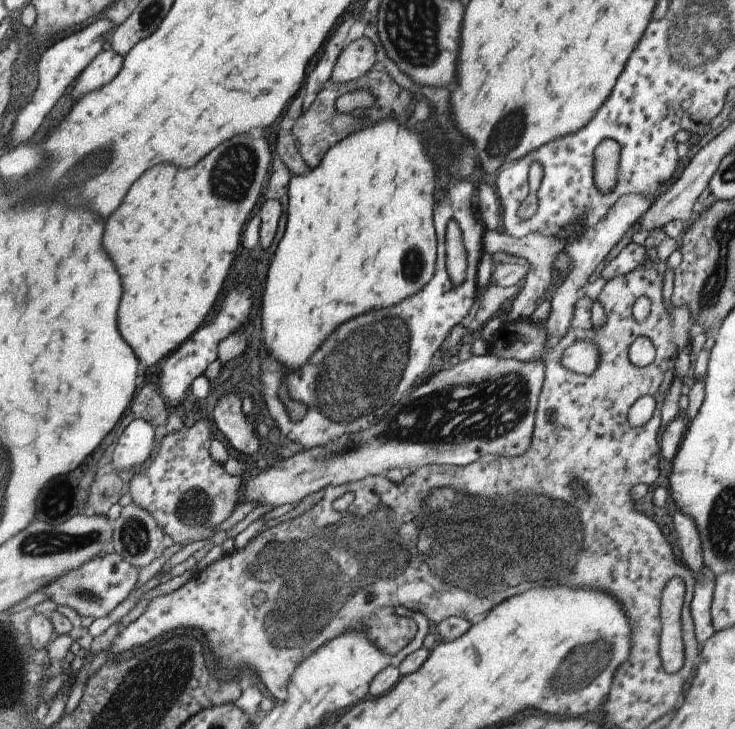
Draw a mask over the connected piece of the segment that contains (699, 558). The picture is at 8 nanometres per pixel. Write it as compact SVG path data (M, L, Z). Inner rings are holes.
M680 508L675 510L672 518L684 564L690 568L694 578L698 578L698 574L704 568L705 562L702 554L700 534L696 530L696 524Z

